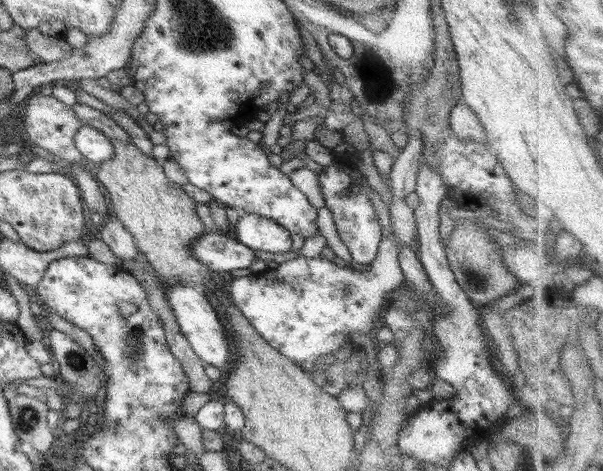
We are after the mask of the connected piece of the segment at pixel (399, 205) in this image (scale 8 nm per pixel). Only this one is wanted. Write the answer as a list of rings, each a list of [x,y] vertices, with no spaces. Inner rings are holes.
[[[418,130],[409,132],[407,146],[400,150],[401,154],[391,166],[389,177],[393,202],[389,206],[393,236],[382,238],[371,265],[348,269],[327,259],[307,258],[298,254],[277,268],[236,277],[231,282],[229,292],[234,306],[257,333],[295,364],[315,364],[327,354],[346,350],[345,342],[353,332],[363,332],[369,338],[375,328],[375,318],[385,304],[387,292],[393,292],[403,285],[404,274],[397,260],[399,250],[403,246],[415,248],[417,245],[416,219],[413,211],[407,209],[404,197],[416,191],[422,144],[422,134]]]

